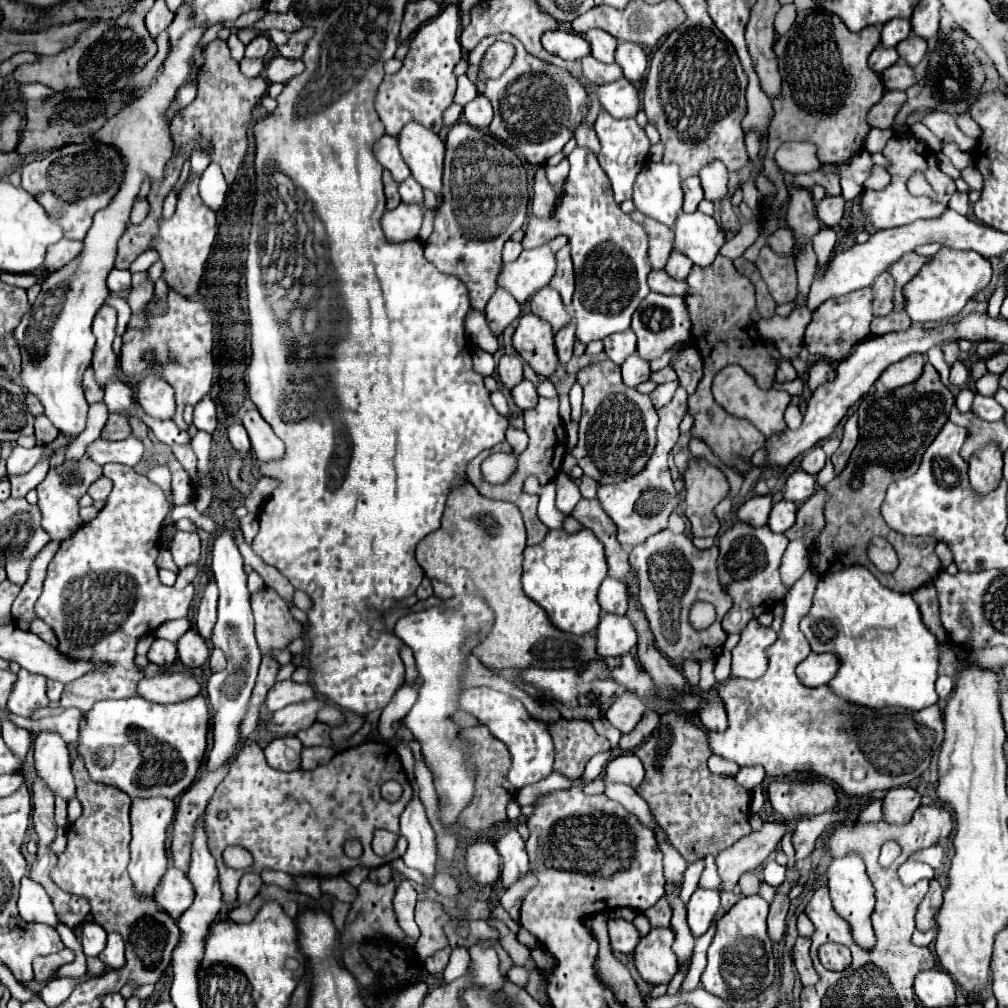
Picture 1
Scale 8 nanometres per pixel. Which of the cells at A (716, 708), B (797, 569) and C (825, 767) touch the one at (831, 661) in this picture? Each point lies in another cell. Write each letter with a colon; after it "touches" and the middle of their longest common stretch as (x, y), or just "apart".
A: apart
B: apart
C: touches (801, 681)

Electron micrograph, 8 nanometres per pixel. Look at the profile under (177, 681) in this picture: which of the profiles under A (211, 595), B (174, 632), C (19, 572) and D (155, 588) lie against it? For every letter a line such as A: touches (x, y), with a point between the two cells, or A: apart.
A: apart
B: apart
C: apart
D: touches (137, 684)

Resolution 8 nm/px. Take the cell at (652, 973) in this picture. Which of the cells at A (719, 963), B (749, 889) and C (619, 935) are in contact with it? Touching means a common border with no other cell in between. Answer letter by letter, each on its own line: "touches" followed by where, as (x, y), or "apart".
A: apart
B: apart
C: touches (635, 946)

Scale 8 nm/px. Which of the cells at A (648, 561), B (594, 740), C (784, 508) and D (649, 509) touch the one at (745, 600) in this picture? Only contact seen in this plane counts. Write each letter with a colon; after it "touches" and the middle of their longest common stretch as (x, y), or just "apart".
A: touches (724, 590)
B: apart
C: touches (773, 531)
D: apart

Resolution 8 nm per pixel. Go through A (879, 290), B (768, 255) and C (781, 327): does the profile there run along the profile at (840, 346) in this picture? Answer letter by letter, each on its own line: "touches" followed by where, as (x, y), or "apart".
A: touches (872, 301)
B: apart
C: touches (804, 332)

